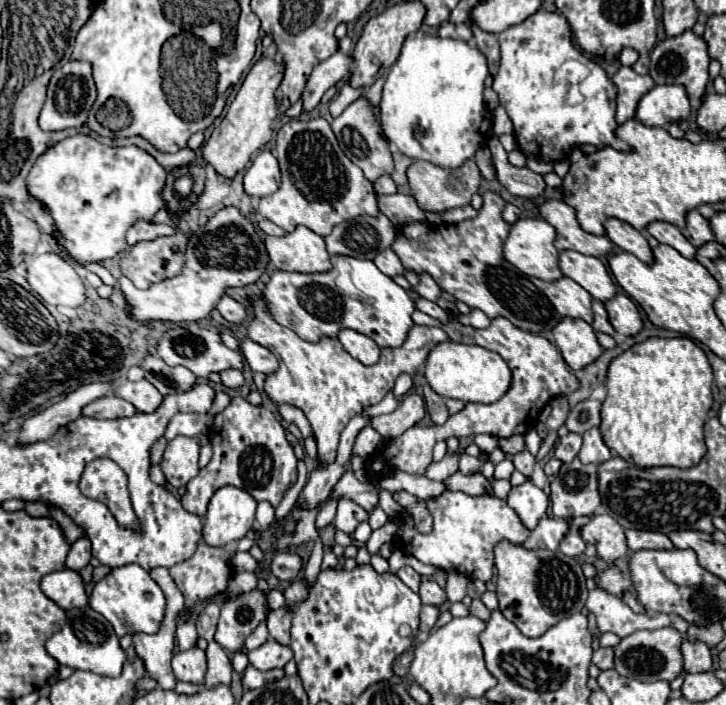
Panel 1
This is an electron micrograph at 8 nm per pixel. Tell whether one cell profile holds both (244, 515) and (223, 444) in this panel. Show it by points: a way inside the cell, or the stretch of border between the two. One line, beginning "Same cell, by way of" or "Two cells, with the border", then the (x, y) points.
Two cells, with the border (203, 519), (206, 515), (210, 498), (222, 486), (232, 485), (244, 489), (257, 503)

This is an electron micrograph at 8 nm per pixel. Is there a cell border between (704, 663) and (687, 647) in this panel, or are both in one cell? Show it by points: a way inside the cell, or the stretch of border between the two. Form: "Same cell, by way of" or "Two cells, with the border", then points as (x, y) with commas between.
Same cell, by way of (696, 663)

